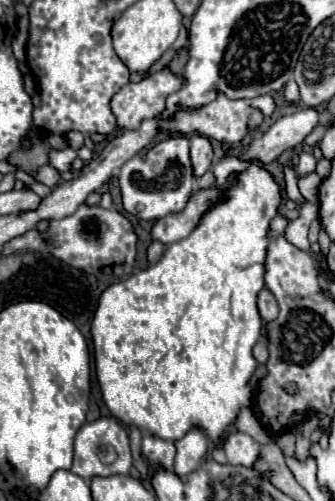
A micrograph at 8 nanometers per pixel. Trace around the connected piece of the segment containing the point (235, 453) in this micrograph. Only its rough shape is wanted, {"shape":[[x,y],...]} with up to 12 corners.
{"shape":[[242,432],[222,442],[228,464],[254,464],[260,444]]}

